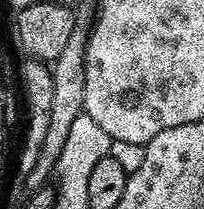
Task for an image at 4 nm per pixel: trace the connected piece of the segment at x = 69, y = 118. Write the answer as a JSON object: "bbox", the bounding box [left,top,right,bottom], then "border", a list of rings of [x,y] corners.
{"bbox":[24,28,87,191],"border":[[[76,28],[72,32],[72,40],[68,40],[68,45],[64,47],[64,52],[60,52],[58,59],[52,63],[52,84],[56,88],[52,96],[52,112],[45,115],[44,118],[46,124],[44,144],[40,144],[40,157],[36,159],[36,168],[32,168],[32,172],[24,175],[27,191],[41,190],[49,183],[46,181],[51,181],[57,160],[60,158],[60,152],[67,143],[68,132],[71,131],[76,118],[84,114],[82,105],[84,104],[84,64],[86,63],[87,37],[85,29]]]}

